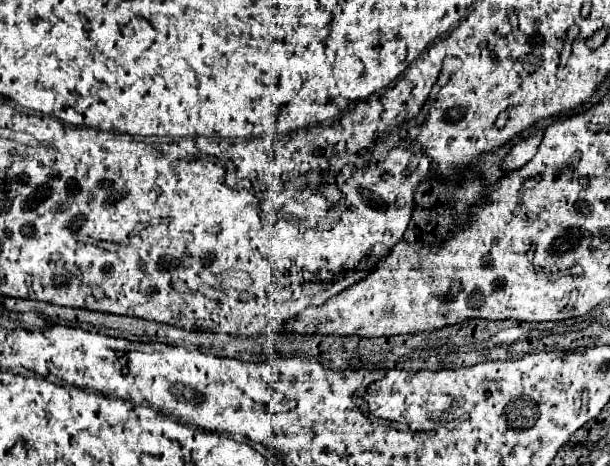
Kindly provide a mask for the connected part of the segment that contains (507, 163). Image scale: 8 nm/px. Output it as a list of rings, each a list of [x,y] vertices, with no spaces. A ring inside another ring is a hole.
[[[535,129],[525,139],[517,141],[511,147],[511,151],[507,153],[507,157],[503,161],[499,161],[499,169],[501,171],[515,171],[515,169],[521,169],[525,163],[529,163],[529,159],[537,153],[541,137],[543,137],[543,131]]]

